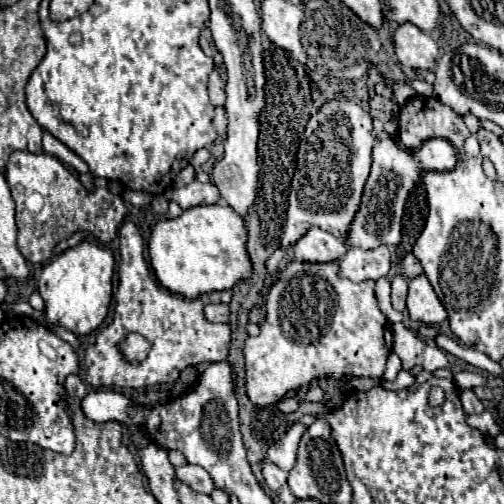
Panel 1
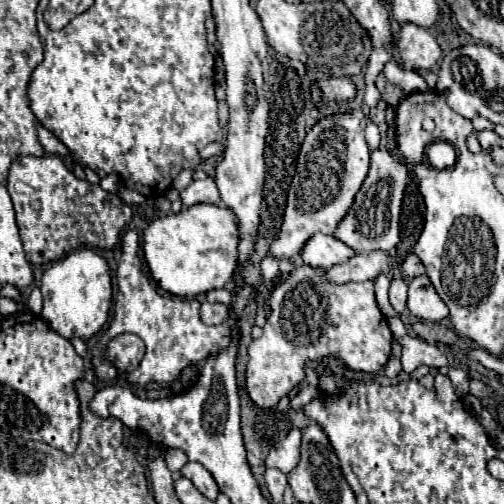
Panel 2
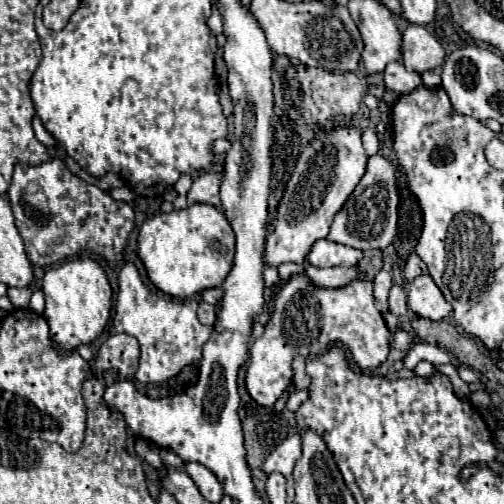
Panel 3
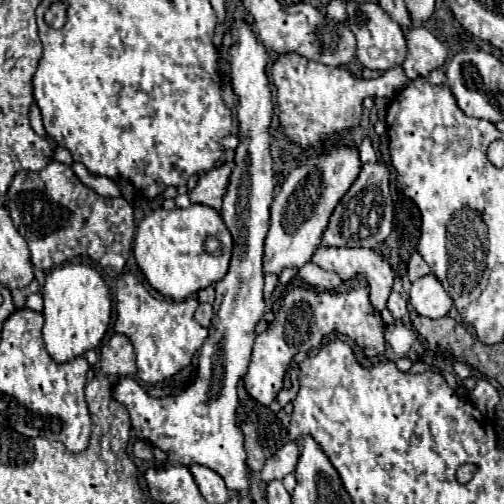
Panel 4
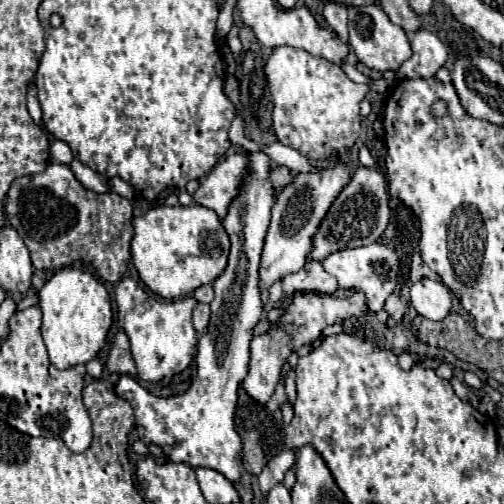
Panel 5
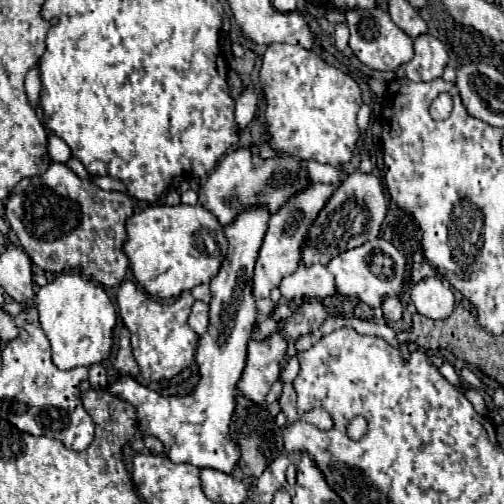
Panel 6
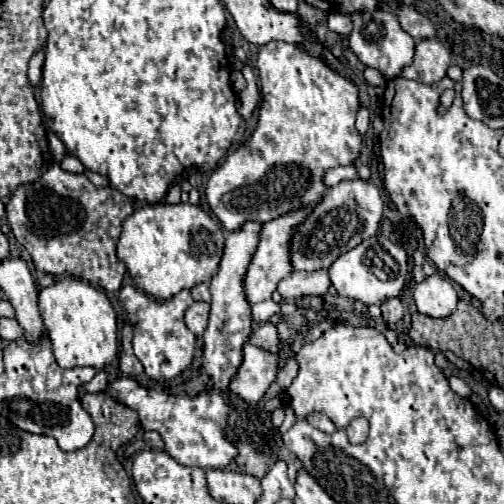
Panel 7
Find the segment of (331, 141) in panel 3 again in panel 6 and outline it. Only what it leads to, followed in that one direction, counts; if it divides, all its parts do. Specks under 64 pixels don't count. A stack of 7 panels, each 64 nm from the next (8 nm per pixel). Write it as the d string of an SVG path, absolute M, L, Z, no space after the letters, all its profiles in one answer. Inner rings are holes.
M312 182L308 190L296 194L276 214L270 216L270 226L266 230L264 244L260 246L260 256L256 258L256 268L254 268L254 276L252 276L254 300L268 298L272 288L276 288L284 276L290 276L292 272L296 272L296 268L300 266L300 248L304 242L304 236L306 236L312 220L318 216L318 212L328 202L332 192L334 192L334 186Z

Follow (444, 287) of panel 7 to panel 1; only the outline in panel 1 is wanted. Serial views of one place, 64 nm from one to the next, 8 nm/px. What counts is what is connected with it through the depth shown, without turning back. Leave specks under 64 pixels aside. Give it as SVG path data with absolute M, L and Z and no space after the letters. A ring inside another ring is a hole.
M424 274L410 280L408 286L408 312L414 322L420 324L440 324L446 320L446 308L440 304L432 284Z

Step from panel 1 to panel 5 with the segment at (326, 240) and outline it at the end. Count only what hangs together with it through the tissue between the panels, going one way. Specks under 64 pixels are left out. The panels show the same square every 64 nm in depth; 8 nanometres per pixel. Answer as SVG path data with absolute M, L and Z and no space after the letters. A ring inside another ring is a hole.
M378 242L368 244L368 246L360 246L360 248L346 248L346 250L334 252L322 262L322 266L324 266L326 272L330 272L338 278L338 288L364 292L366 306L374 312L384 308L384 300L394 292L394 288L398 284L398 274L400 274L400 260L398 260L396 252L390 246L378 244ZM376 262L386 266L386 270L388 270L386 278L384 278L384 274L376 272Z

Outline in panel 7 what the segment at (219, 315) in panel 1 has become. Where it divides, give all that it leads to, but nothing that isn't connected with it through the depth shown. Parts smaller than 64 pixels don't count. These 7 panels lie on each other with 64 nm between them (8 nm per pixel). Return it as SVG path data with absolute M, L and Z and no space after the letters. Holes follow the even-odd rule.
M194 302L188 312L184 314L184 322L190 332L200 336L206 326L208 326L208 314L210 314L210 304L208 302Z

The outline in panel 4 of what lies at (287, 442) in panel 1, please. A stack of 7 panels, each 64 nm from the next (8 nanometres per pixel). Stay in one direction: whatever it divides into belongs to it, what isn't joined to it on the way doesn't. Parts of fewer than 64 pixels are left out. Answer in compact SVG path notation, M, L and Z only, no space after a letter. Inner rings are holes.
M296 442L284 444L270 460L266 460L266 464L264 464L262 472L260 472L262 482L268 484L272 480L282 480L286 474L294 472L298 456L300 456L300 450L298 450Z

